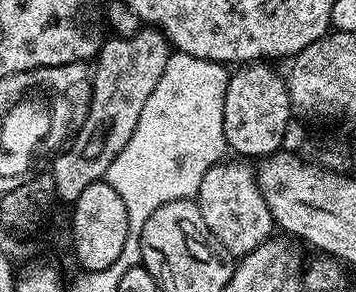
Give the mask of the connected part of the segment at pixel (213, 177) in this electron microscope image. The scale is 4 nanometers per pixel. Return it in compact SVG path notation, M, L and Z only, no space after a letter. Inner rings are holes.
M228 162L207 171L201 187L197 189L195 201L201 209L203 224L209 230L210 239L226 255L244 256L270 241L269 233L275 230L273 211L267 208L267 200L261 195L256 177L252 173L244 174L235 163Z

